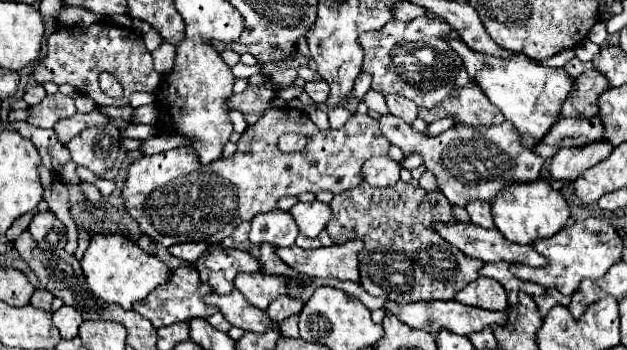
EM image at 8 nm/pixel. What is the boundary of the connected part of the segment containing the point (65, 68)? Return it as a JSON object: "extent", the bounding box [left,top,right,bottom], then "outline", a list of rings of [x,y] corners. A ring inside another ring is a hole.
{"extent":[33,22,163,106],"outline":[[[97,22],[91,26],[73,26],[57,28],[47,40],[47,54],[33,66],[33,78],[55,84],[71,84],[81,94],[95,100],[97,106],[127,106],[131,92],[157,92],[163,82],[163,76],[153,70],[151,52],[143,44],[143,36],[133,28],[117,28],[107,22]],[[99,74],[113,74],[123,86],[123,98],[109,98],[99,88]]]}

